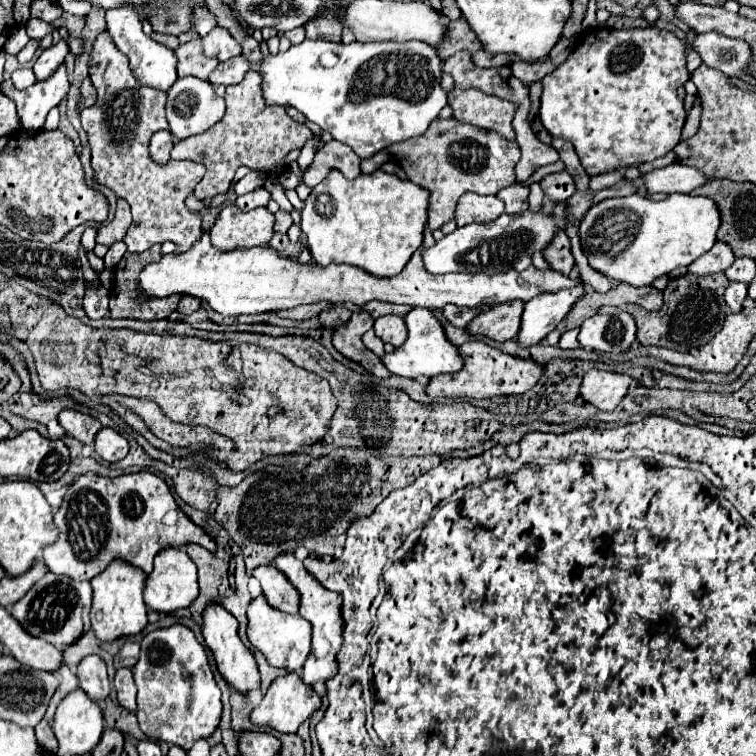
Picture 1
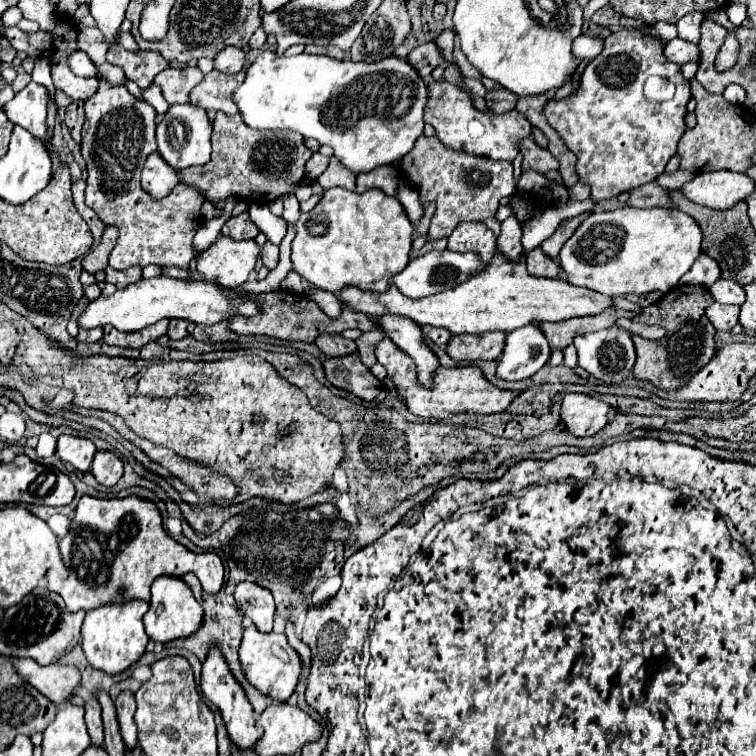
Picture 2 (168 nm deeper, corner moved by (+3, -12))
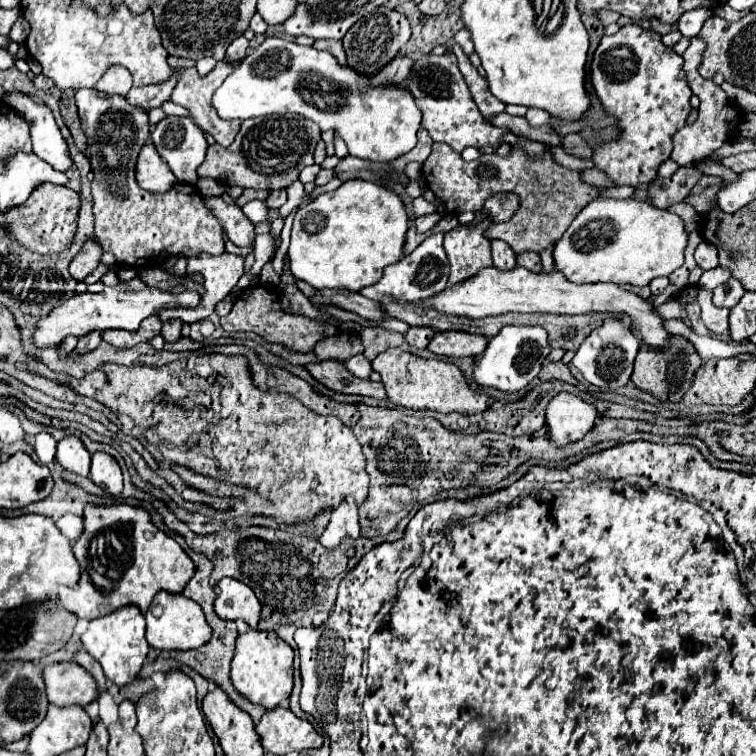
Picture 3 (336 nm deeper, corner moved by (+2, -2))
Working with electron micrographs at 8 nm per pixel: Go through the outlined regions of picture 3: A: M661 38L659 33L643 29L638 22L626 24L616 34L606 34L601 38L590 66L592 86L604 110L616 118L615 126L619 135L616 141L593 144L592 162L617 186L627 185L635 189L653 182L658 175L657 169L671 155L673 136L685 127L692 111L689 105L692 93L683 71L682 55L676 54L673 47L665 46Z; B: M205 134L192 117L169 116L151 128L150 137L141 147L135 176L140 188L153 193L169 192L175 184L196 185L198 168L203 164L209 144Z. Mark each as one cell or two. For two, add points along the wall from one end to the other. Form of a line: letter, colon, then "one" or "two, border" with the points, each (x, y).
A: one
B: two, border (150, 136), (156, 152), (178, 182)

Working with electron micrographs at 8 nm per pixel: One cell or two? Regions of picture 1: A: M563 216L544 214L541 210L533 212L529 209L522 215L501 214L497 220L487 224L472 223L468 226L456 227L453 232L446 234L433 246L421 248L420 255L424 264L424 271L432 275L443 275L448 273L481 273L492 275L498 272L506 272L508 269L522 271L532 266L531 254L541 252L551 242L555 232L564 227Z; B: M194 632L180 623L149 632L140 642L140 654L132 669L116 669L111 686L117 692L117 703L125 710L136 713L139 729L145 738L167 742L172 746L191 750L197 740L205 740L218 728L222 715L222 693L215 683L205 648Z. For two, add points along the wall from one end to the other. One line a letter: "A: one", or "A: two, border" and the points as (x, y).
A: one
B: two, border (132, 669), (131, 673), (136, 687), (136, 712)

